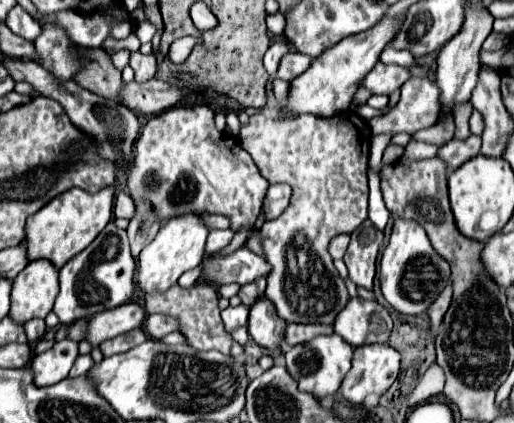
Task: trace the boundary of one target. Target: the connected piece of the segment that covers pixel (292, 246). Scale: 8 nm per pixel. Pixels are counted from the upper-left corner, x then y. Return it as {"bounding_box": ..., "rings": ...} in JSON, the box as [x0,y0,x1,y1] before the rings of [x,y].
{"bounding_box":[240,110,370,326],"rings":[[[262,110],[254,116],[250,116],[248,124],[242,124],[240,126],[240,144],[250,152],[250,156],[254,158],[258,170],[262,172],[262,176],[270,182],[270,184],[288,184],[292,188],[292,200],[290,200],[290,206],[286,208],[286,212],[276,218],[276,220],[270,220],[270,222],[264,222],[264,226],[260,228],[260,234],[262,234],[262,250],[264,250],[264,256],[266,260],[272,264],[272,272],[268,274],[268,286],[266,286],[266,298],[274,302],[280,318],[284,318],[286,322],[300,322],[300,324],[328,324],[332,326],[336,316],[340,314],[340,310],[346,306],[348,302],[348,292],[346,292],[346,286],[344,286],[344,280],[340,278],[338,270],[334,268],[332,264],[332,258],[328,254],[328,244],[334,236],[338,234],[350,234],[354,232],[366,218],[368,218],[368,178],[366,178],[366,170],[368,170],[368,146],[370,146],[370,126],[366,126],[366,120],[360,118],[356,112],[352,110],[346,110],[342,114],[336,114],[336,116],[330,116],[330,118],[322,118],[322,116],[312,116],[312,114],[300,114],[300,116],[292,116],[292,118],[278,118],[278,114],[274,110]]]}

